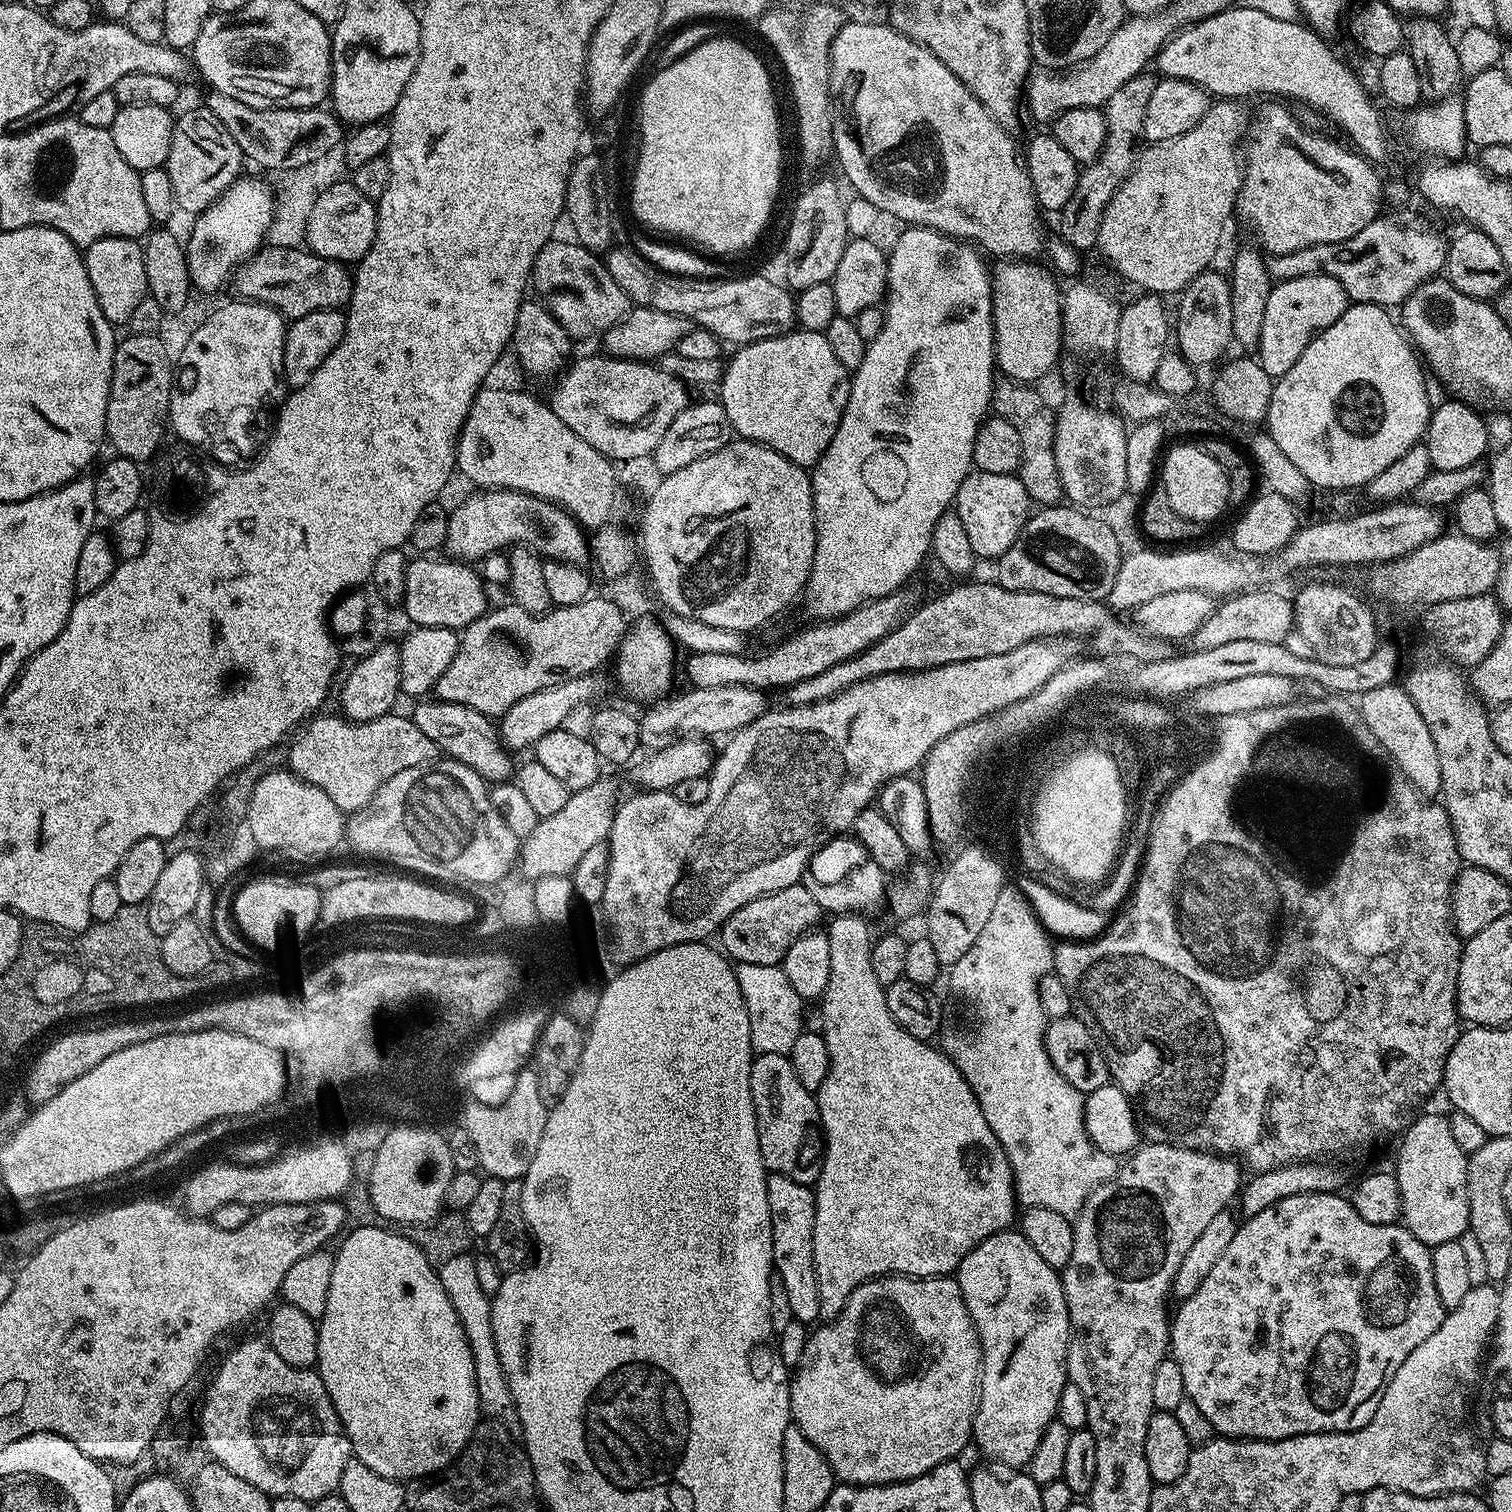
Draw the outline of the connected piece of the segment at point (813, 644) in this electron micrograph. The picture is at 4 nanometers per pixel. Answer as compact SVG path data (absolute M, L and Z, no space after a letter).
M908 591L891 592L888 596L858 606L853 612L840 616L837 620L811 623L810 628L794 633L789 640L782 641L777 648L770 649L765 656L693 652L687 657L689 680L687 683L694 688L750 686L761 690L769 690L770 687L786 690L792 684L822 674L822 670L830 670L830 666L838 666L838 662L854 658L859 652L866 651L874 642L878 642L886 634L895 630L900 625L900 621L913 611L917 603L915 594Z

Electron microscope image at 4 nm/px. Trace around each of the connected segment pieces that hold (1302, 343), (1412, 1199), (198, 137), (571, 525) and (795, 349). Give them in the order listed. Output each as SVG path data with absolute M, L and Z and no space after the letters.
M1311 276L1310 278L1290 278L1273 283L1270 298L1266 302L1266 315L1262 321L1262 338L1258 349L1258 361L1266 374L1278 378L1302 358L1302 350L1320 332L1324 332L1349 306L1348 295L1338 282L1338 278L1329 276Z
M1428 1112L1405 1127L1402 1139L1394 1175L1402 1196L1400 1215L1404 1227L1412 1231L1418 1242L1429 1246L1460 1239L1469 1231L1470 1202L1466 1194L1468 1153L1458 1146L1450 1130L1448 1116Z
M207 106L192 108L181 116L177 115L172 126L166 165L174 186L177 209L181 213L189 212L192 218L206 211L241 175L240 163L244 164L245 160L237 143L230 138L229 131Z
M508 488L476 490L473 493L473 496L466 497L456 509L451 509L444 543L449 557L459 558L464 562L479 562L489 552L523 546L541 558L561 560L567 564L583 565L589 559L589 541L565 508L525 492L512 492Z
M793 330L787 332L785 336L775 336L774 338L766 338L759 340L753 344L745 344L737 347L732 357L726 360L724 365L724 374L718 383L718 402L726 410L726 418L730 418L730 426L733 433L741 440L752 440L756 444L766 446L770 450L774 450L778 454L782 454L790 462L794 462L798 467L805 470L811 469L822 458L822 454L826 450L826 446L830 446L830 442L834 438L834 434L838 430L838 422L844 413L844 406L848 401L848 395L852 389L850 383L850 369L842 366L838 362L838 358L834 355L834 350L830 350L830 342L826 342L823 332L805 332L803 330Z

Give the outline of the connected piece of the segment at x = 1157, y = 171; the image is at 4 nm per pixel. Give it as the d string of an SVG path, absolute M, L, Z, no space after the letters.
M1220 98L1217 99L1215 102L1209 103L1208 109L1206 110L1206 114L1200 119L1198 122L1198 126L1194 126L1194 130L1186 130L1186 134L1178 134L1178 138L1170 138L1169 140L1161 140L1159 142L1152 142L1147 145L1141 151L1140 155L1136 158L1136 164L1132 167L1132 173L1127 176L1120 183L1120 189L1114 194L1114 198L1111 202L1106 206L1106 210L1102 214L1102 222L1098 226L1098 238L1096 239L1096 248L1098 252L1101 252L1102 255L1108 259L1108 264L1110 267L1113 268L1114 271L1117 272L1120 276L1125 276L1126 279L1129 280L1132 284L1137 284L1140 287L1140 290L1143 290L1145 293L1148 294L1165 294L1164 292L1176 292L1175 294L1183 293L1184 289L1187 288L1189 282L1191 282L1194 278L1198 278L1198 274L1202 274L1211 264L1212 259L1216 256L1216 251L1220 248L1220 239L1224 236L1224 227L1228 224L1228 219L1231 221L1234 216L1234 205L1236 202L1236 193L1239 192L1240 187L1242 186L1242 182L1244 181L1244 169L1242 167L1242 141L1245 139L1246 133L1250 127L1250 116L1247 116L1246 113L1243 112L1242 109L1239 108L1239 103L1233 102L1231 99L1228 98Z

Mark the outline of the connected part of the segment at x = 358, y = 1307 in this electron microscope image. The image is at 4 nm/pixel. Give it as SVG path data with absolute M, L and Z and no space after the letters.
M356 1226L353 1229L352 1233L349 1231L339 1241L340 1249L335 1249L334 1252L336 1261L334 1275L330 1278L330 1294L326 1294L326 1310L318 1322L320 1333L315 1367L326 1386L326 1394L330 1394L330 1402L334 1402L334 1410L342 1422L344 1433L350 1438L355 1459L366 1462L370 1470L391 1480L407 1482L435 1476L460 1457L482 1419L478 1386L474 1382L474 1358L470 1354L470 1342L462 1330L458 1314L454 1314L454 1306L450 1306L450 1298L446 1298L446 1290L442 1290L439 1271L428 1261L421 1248L414 1246L414 1242L410 1242L399 1231L387 1232L384 1226Z

